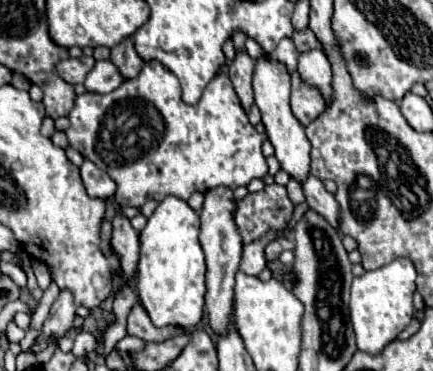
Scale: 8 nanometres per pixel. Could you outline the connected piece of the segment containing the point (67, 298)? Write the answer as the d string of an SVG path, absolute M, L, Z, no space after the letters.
M61 290L61 294L55 298L53 306L51 306L51 312L43 324L43 330L41 330L41 336L39 340L33 342L31 346L31 352L39 352L43 350L47 344L49 344L49 336L51 334L57 334L59 338L63 334L67 334L67 330L73 326L73 318L75 318L75 304L73 304L73 296L71 292L65 292Z

